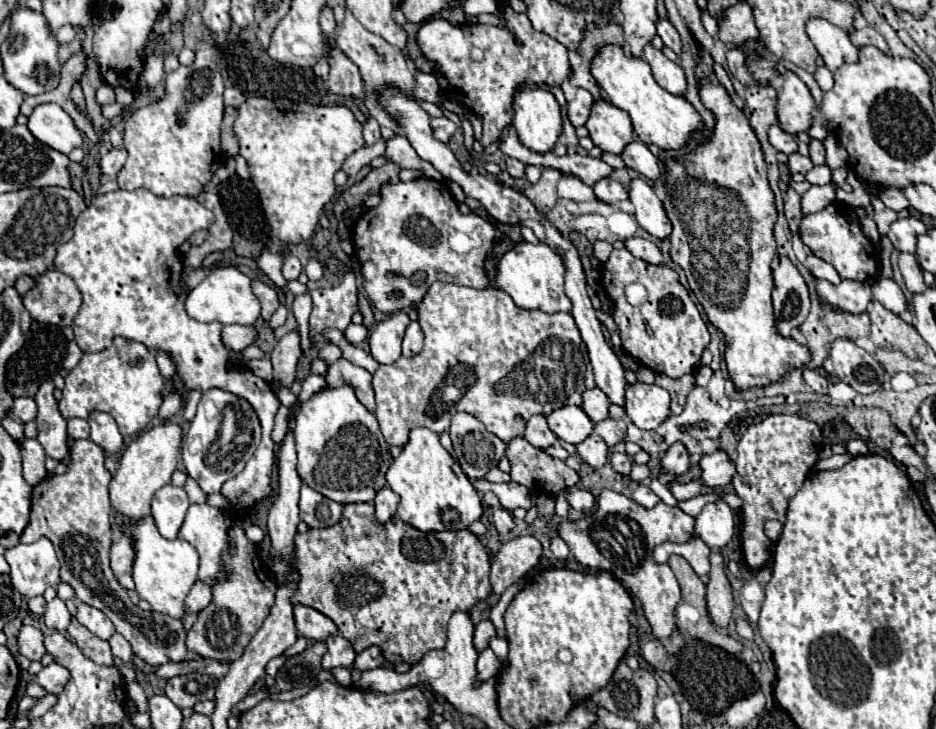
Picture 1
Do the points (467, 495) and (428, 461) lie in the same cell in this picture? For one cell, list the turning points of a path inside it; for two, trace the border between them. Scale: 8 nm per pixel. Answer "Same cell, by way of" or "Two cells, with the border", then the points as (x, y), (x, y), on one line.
Same cell, by way of (465, 489), (450, 490)

